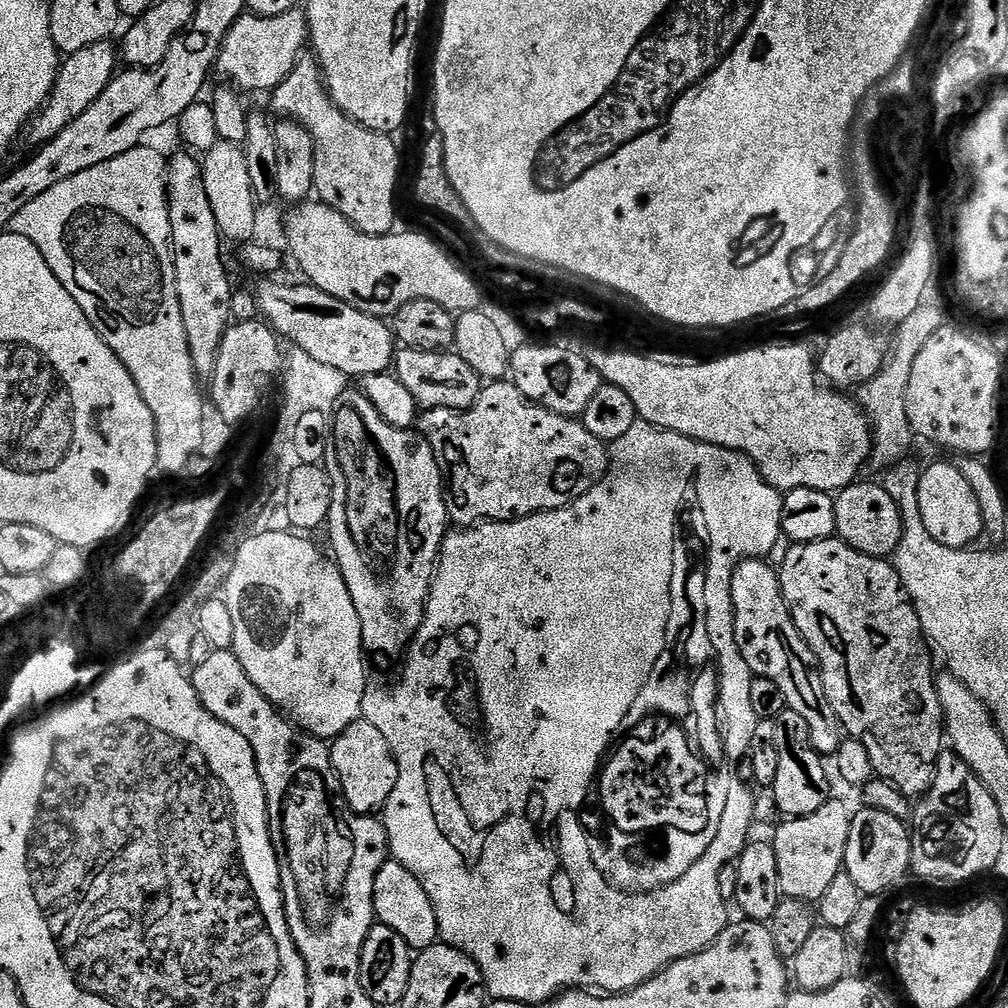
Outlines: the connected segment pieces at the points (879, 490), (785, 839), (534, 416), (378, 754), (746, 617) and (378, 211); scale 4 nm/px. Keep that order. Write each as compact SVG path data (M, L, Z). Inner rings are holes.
M864 483L851 484L849 488L843 488L835 497L836 536L845 540L854 550L867 556L891 557L902 538L900 508L894 502L894 498L886 494L883 483Z
M829 798L825 804L814 814L809 816L798 816L788 818L775 829L776 837L771 837L770 843L774 854L778 858L778 882L780 891L789 900L807 900L818 902L822 894L826 894L830 882L840 873L844 866L844 855L846 854L846 838L850 838L850 822L852 816L842 801Z
M504 378L485 383L481 387L476 401L461 412L453 412L450 408L430 408L421 411L418 416L418 431L426 442L430 442L430 446L434 450L434 458L440 463L440 470L444 473L448 495L448 519L456 526L475 526L481 522L493 520L517 520L518 518L526 518L535 512L549 512L550 510L567 508L579 496L585 496L608 472L609 449L606 447L605 441L594 438L594 434L590 434L590 430L586 430L586 426L579 419L554 414L550 410L530 402L516 389L515 384Z
M361 718L346 726L346 730L331 741L330 751L332 765L348 805L363 816L379 813L390 794L394 794L394 786L398 782L398 762L390 742L386 742L386 738L382 738L382 733L370 726L370 722Z
M767 559L744 560L734 570L734 578L730 582L730 594L734 598L734 638L738 642L738 650L742 650L742 658L746 658L746 666L750 666L753 677L770 678L782 690L784 703L794 714L799 714L810 726L812 745L821 757L831 757L840 748L842 729L840 719L830 710L830 702L824 693L820 668L816 664L810 646L802 638L798 626L792 621L792 611L784 601L782 586L777 569L768 565Z
M301 55L290 74L270 93L272 108L280 118L297 120L314 138L314 192L323 203L342 214L359 232L371 236L387 236L393 231L396 220L396 179L400 176L400 152L391 135L375 132L354 122L342 111L324 86L324 73L315 55Z

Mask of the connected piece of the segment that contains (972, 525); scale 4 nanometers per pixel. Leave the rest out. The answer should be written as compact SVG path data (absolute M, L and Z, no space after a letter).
M932 464L923 469L918 482L918 510L922 514L922 522L934 542L942 542L942 546L971 549L976 539L984 536L984 519L978 498L966 482L959 467L953 464Z

